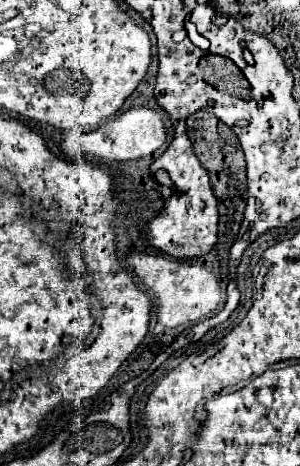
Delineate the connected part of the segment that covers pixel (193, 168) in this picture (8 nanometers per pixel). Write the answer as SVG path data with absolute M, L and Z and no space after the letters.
M178 124L172 144L164 152L164 156L150 166L152 178L156 171L166 170L176 190L166 190L165 194L162 188L159 188L161 196L166 198L166 208L152 222L144 226L144 232L148 234L146 242L156 250L178 260L200 258L208 254L218 242L218 210L216 210L216 196L212 192L210 176L208 170L202 168L202 164L198 162L188 136L182 136L182 130L184 124Z

